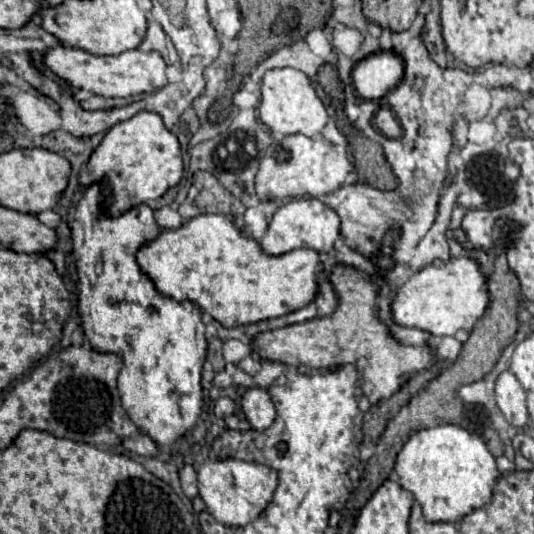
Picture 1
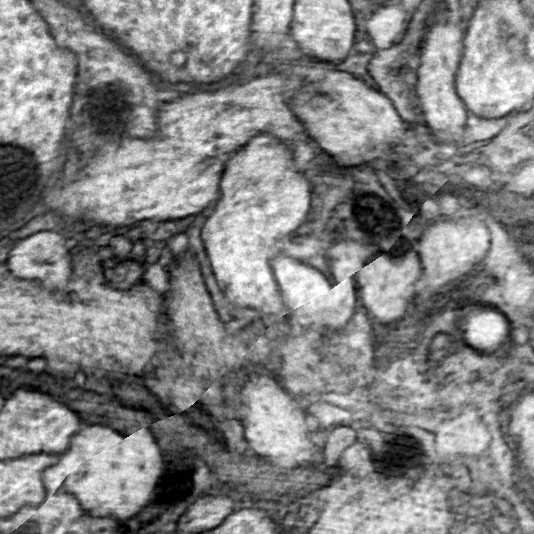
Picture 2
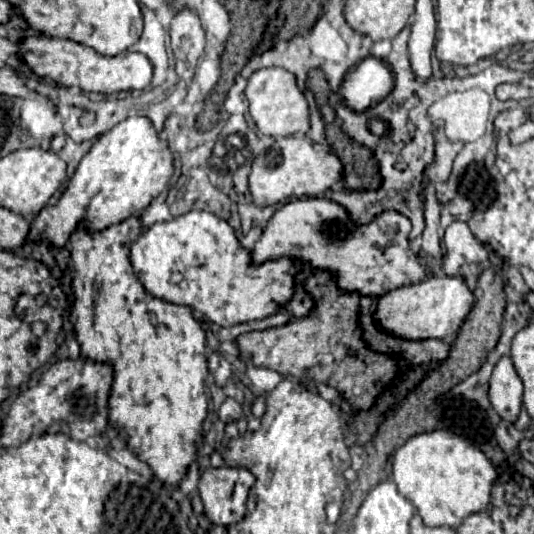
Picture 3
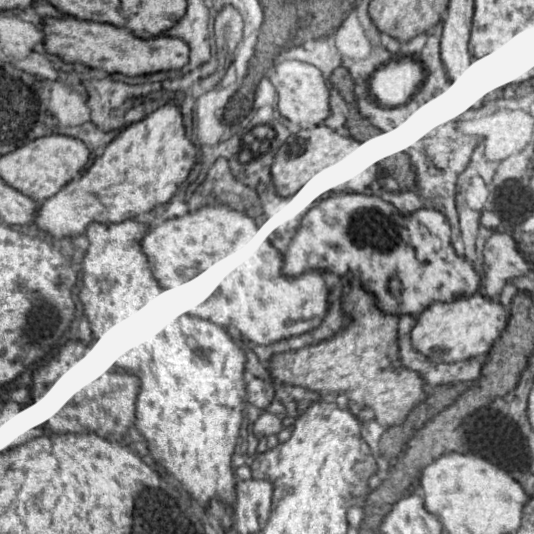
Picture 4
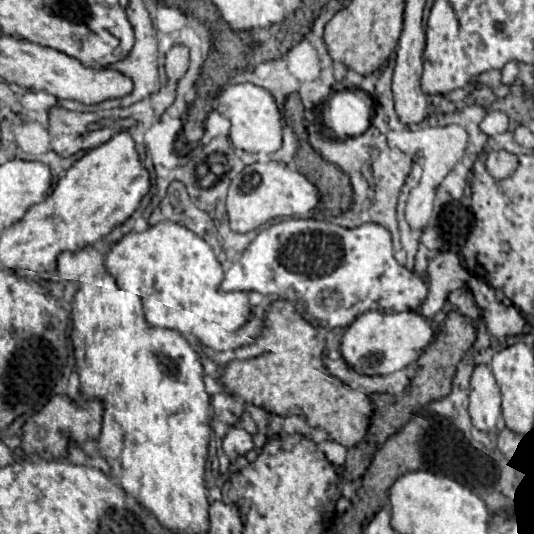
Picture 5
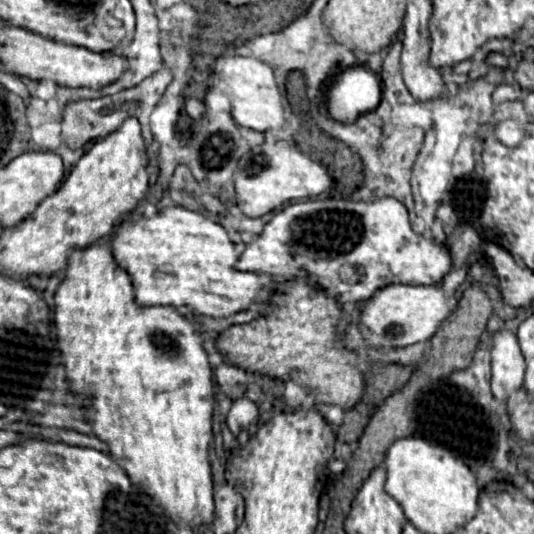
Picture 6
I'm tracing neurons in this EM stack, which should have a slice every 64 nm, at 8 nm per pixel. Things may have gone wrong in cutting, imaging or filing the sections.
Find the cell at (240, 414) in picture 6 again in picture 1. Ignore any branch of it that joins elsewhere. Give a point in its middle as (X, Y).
(224, 406)

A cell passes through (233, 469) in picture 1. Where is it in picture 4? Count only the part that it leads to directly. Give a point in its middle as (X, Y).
(253, 504)

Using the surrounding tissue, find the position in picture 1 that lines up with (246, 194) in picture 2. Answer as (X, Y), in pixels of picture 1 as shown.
(193, 277)

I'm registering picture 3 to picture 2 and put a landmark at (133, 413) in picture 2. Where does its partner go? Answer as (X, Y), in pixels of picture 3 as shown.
(389, 426)

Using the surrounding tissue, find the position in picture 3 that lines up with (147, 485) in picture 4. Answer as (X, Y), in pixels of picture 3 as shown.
(116, 482)

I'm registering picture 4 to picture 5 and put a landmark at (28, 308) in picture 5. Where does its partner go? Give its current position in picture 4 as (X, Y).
(36, 265)

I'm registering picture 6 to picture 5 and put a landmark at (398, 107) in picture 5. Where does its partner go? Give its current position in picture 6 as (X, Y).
(409, 81)

